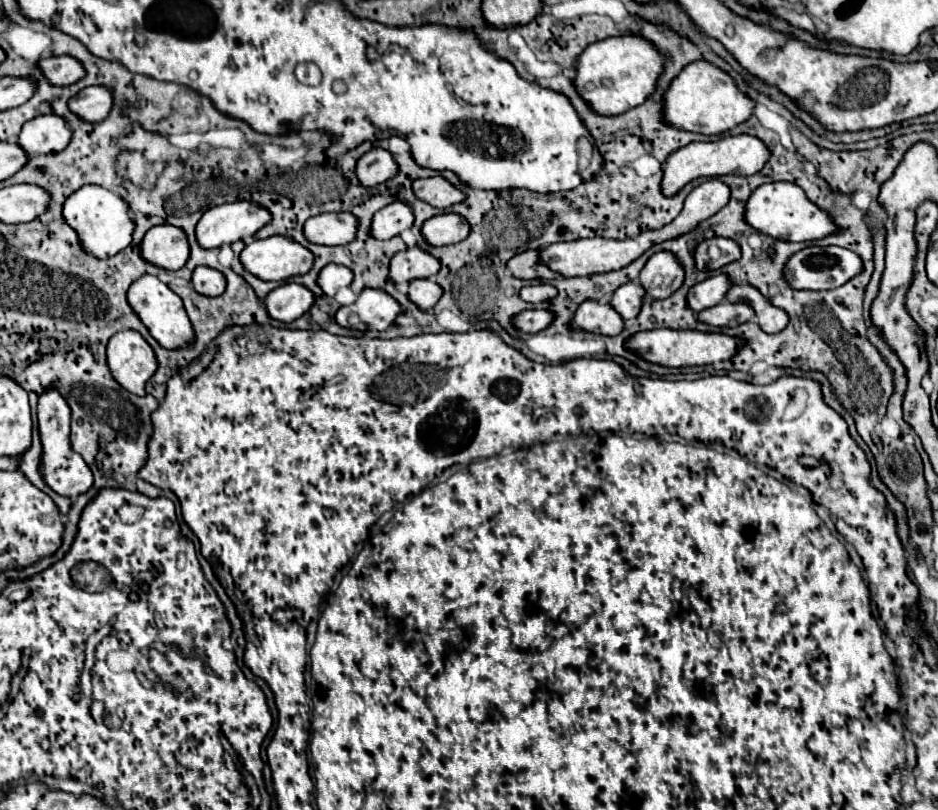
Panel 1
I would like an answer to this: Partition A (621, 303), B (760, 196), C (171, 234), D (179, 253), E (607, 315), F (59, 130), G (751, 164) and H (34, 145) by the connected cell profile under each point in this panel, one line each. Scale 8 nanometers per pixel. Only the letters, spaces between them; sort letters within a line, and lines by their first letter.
A
B
C D
E
F H
G

